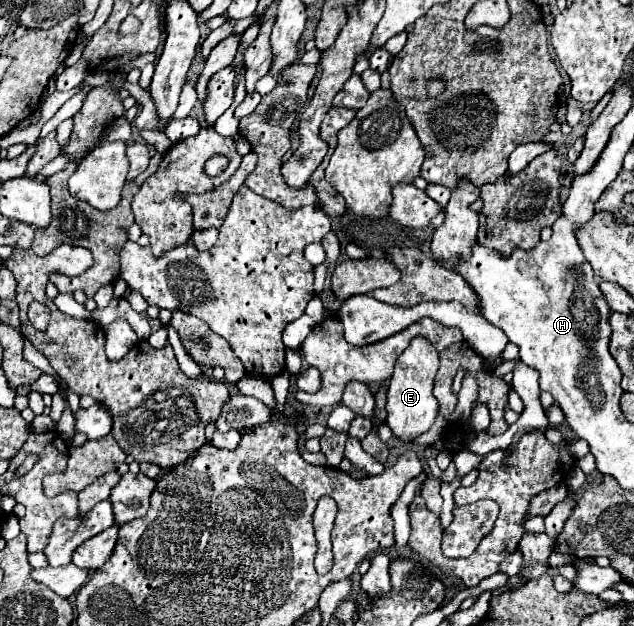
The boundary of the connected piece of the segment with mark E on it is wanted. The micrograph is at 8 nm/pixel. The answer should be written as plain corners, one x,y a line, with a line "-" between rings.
414,337
396,361
396,367
388,385
386,411
388,411
388,427
398,439
406,443
426,433
434,425
434,419
438,415
438,401
432,395
432,387
434,387
434,377
438,367
440,367
438,351
432,345
428,345
428,341
422,337

